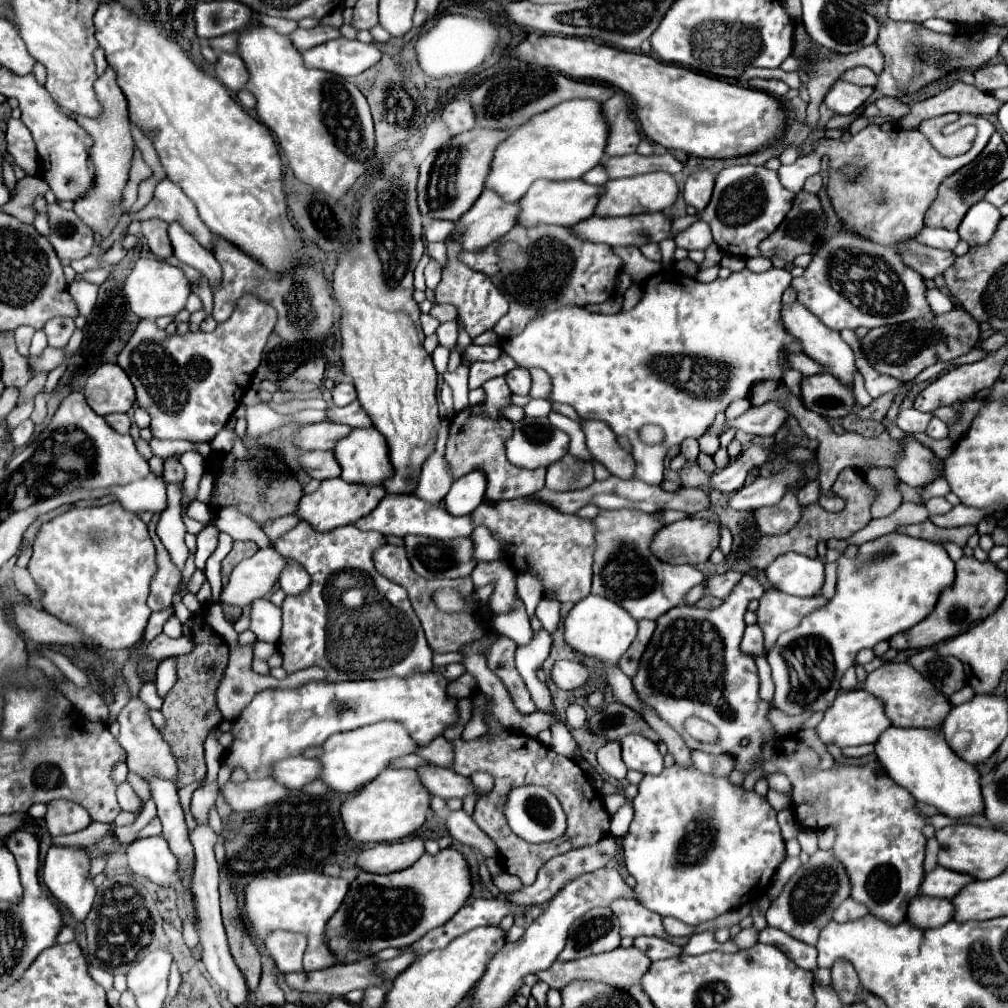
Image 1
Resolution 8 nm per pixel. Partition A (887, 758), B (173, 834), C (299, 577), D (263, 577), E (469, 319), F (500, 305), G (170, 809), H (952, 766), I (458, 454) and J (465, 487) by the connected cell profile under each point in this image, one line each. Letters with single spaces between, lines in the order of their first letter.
A H
B G
C
D
E F
I
J

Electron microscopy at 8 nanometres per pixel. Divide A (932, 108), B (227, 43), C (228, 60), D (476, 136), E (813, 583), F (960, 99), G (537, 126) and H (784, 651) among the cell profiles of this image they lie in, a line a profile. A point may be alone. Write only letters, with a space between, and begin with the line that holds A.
A F
B
C
D
E
G
H

